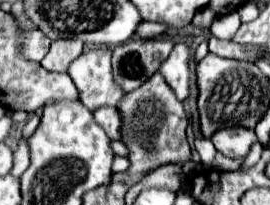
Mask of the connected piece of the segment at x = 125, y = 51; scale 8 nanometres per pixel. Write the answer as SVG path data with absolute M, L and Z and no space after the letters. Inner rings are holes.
M131 39L113 49L113 77L123 91L133 91L145 83L169 57L175 41Z

